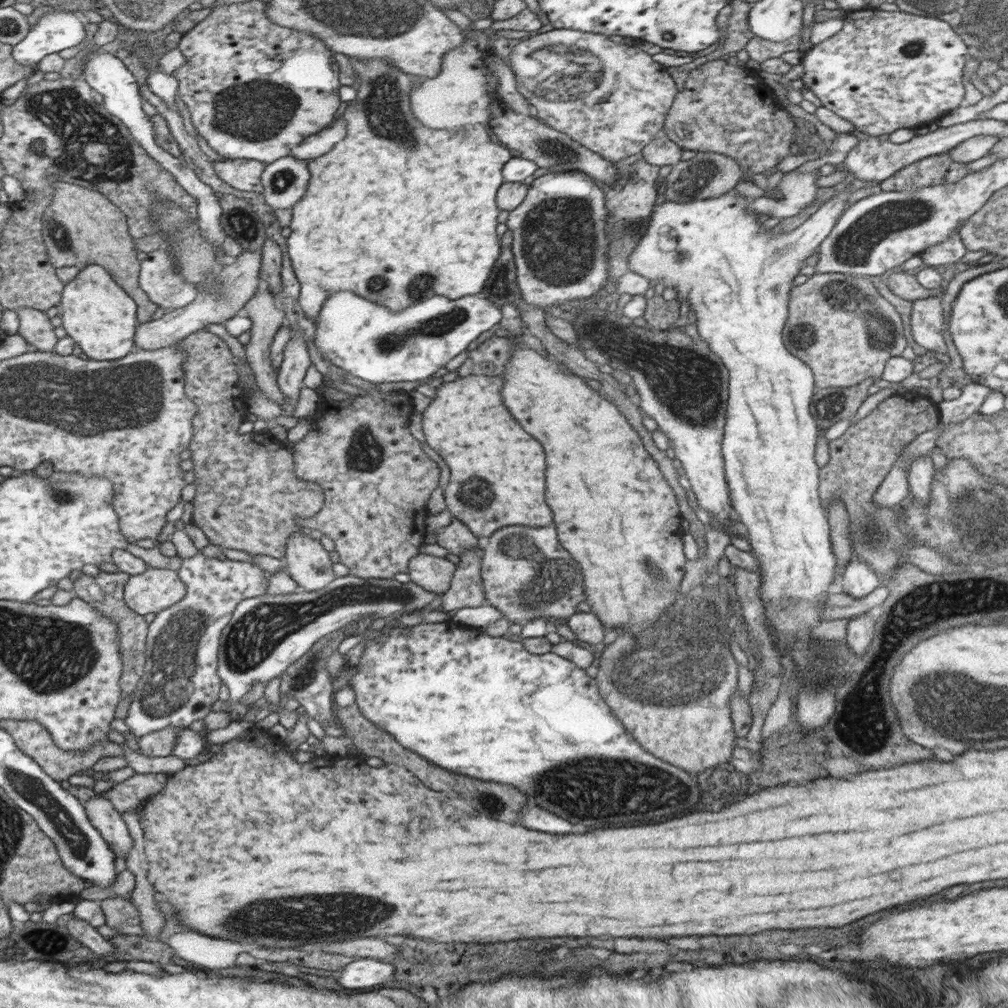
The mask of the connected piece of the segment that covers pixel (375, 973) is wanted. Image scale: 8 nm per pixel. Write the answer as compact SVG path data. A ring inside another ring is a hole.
M355 960L340 970L338 984L348 990L370 988L386 982L392 976L394 968L380 960Z

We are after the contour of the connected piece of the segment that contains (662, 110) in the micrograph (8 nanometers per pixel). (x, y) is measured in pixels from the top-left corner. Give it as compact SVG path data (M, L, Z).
M560 28L538 33L527 40L524 38L523 41L513 44L509 58L509 63L512 66L512 70L515 72L517 89L532 106L536 107L536 117L553 130L572 137L574 141L602 155L602 157L606 157L608 161L612 161L613 163L624 162L629 156L640 154L642 149L644 149L654 137L663 134L666 115L669 114L670 107L673 106L674 99L678 94L677 84L668 73L666 67L662 66L662 64L658 64L658 62L654 62L650 53L648 54L644 52L644 50L641 50L636 43L632 46L625 45L624 43L616 43L610 40L606 35L594 34L593 32Z

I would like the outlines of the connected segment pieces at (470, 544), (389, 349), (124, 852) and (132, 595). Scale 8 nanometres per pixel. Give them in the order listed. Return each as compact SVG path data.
M453 518L451 523L446 527L442 527L435 533L437 536L437 543L446 548L449 553L456 554L459 557L470 550L476 548L483 543L473 532L468 530L468 527L460 522L460 520Z
M342 290L322 303L313 344L323 360L366 383L412 382L444 368L483 332L499 324L501 318L501 307L479 293L454 300L434 295L392 312Z
M96 794L86 802L86 806L90 821L100 832L106 845L110 845L110 850L118 858L127 857L134 842L121 814L113 808L110 801L106 800L105 795Z
M148 566L142 574L131 575L124 598L130 609L145 615L165 611L185 594L186 584L177 571Z

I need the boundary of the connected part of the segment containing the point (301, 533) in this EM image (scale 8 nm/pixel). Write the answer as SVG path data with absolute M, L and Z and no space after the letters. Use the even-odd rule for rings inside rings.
M307 529L298 530L287 542L285 570L299 589L308 592L321 590L337 577L328 553Z

